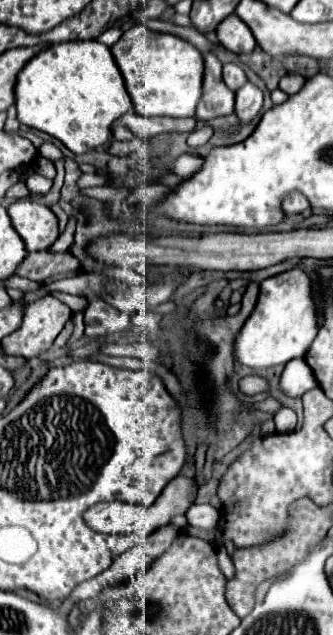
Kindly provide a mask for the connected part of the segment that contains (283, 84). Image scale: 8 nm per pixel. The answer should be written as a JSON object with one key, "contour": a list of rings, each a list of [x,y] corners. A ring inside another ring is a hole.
{"contour":[[[286,74],[280,80],[280,90],[292,96],[292,94],[296,94],[304,86],[304,82],[306,82],[306,78],[300,76],[300,74]]]}

